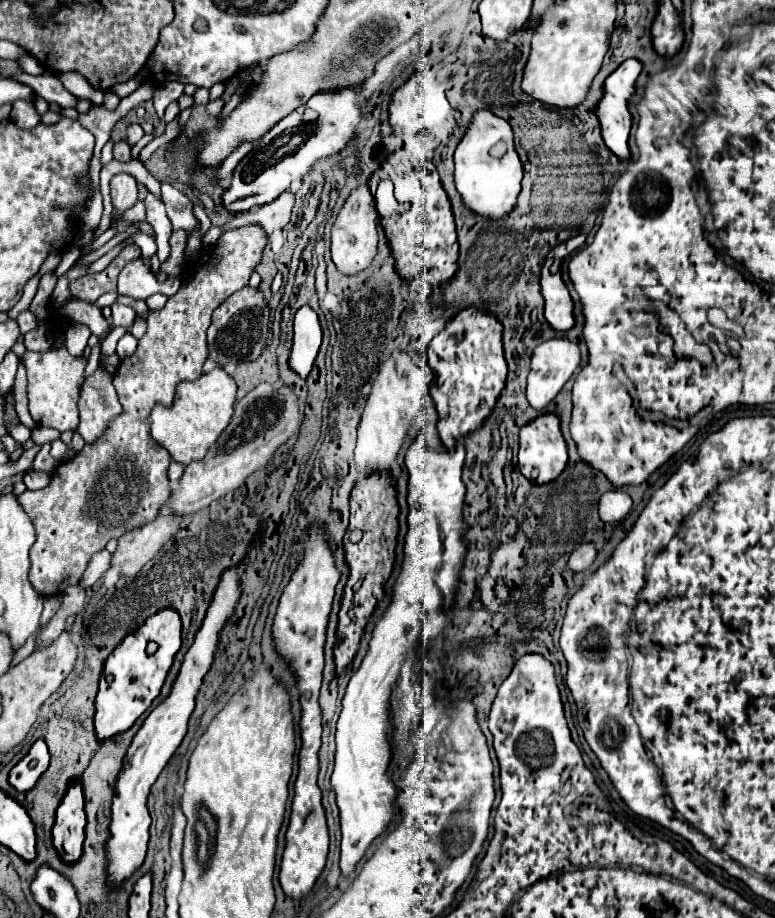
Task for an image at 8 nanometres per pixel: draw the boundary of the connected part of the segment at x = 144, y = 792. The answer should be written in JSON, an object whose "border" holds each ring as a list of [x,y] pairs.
{"border":[[[232,567],[222,575],[222,581],[216,589],[216,595],[212,599],[212,605],[208,609],[208,615],[196,635],[194,645],[184,657],[180,675],[172,687],[172,693],[146,717],[138,733],[134,735],[126,755],[124,755],[124,765],[122,771],[118,773],[116,779],[116,789],[114,797],[110,803],[110,837],[106,841],[106,857],[108,857],[108,887],[110,889],[120,889],[124,881],[128,881],[134,871],[142,865],[144,855],[146,855],[146,845],[148,845],[148,827],[150,827],[150,813],[146,807],[146,799],[150,795],[150,787],[154,785],[156,777],[160,771],[166,767],[168,759],[174,755],[178,745],[182,743],[188,727],[188,719],[194,711],[194,699],[196,693],[202,685],[204,675],[210,669],[216,645],[218,645],[218,633],[222,625],[228,621],[232,615],[238,597],[240,597],[240,585],[242,585],[242,569]]]}

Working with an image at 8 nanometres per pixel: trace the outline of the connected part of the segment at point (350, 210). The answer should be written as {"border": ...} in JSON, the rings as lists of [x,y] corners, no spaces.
{"border":[[[358,185],[354,191],[350,191],[330,231],[330,253],[338,271],[346,275],[356,275],[372,263],[378,245],[376,223],[378,223],[378,211],[374,205],[374,197],[370,195],[366,185]]]}

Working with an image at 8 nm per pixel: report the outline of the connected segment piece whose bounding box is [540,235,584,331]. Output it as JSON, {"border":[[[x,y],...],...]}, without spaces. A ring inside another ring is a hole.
{"border":[[[576,235],[556,245],[542,263],[540,287],[542,287],[542,297],[544,297],[544,317],[550,323],[550,327],[556,331],[568,331],[574,325],[572,299],[562,281],[560,263],[568,253],[576,251],[582,243],[584,243],[584,235]]]}

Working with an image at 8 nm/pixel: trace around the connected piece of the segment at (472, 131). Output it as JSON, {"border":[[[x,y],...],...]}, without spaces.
{"border":[[[488,109],[474,113],[470,127],[454,151],[456,163],[456,189],[462,201],[478,215],[488,219],[498,219],[510,213],[516,205],[520,183],[522,183],[522,163],[514,149],[512,127],[502,117]]]}

